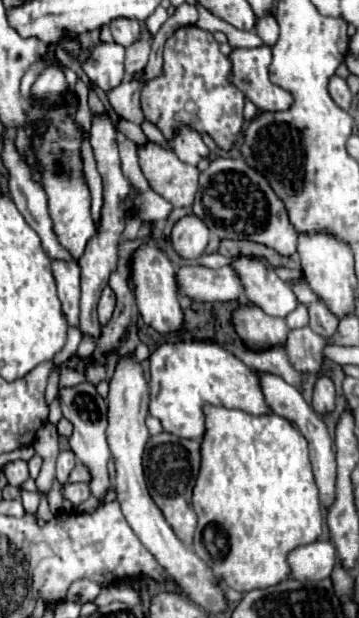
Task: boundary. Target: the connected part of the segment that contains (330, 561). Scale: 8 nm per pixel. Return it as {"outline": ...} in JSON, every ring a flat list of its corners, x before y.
{"outline":[[313,542,307,546,299,546,287,554,287,562,291,566,289,578,295,580,323,580,331,574,335,566,337,550,331,542]]}

